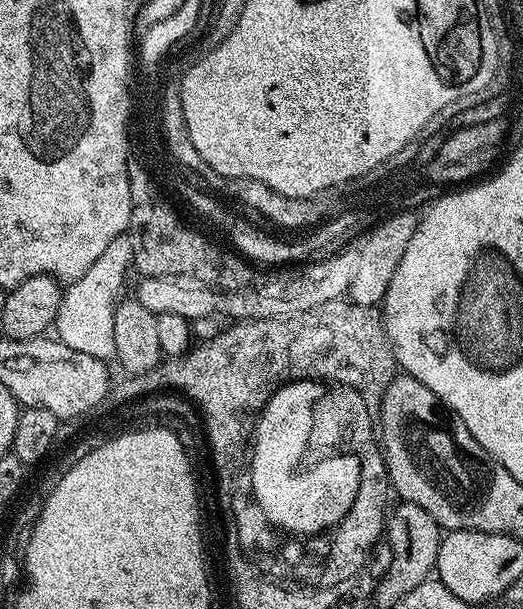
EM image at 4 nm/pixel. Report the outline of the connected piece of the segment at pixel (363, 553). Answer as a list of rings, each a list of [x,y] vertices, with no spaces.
[[[377,439],[369,442],[368,449],[364,446],[355,447],[354,453],[362,466],[359,486],[362,492],[353,506],[354,510],[350,511],[349,517],[341,521],[337,529],[338,539],[334,544],[334,557],[329,562],[329,570],[326,570],[328,583],[336,582],[338,579],[353,579],[354,573],[357,570],[359,573],[365,567],[372,548],[383,537],[388,525],[388,507],[391,505],[392,487],[385,453]]]

